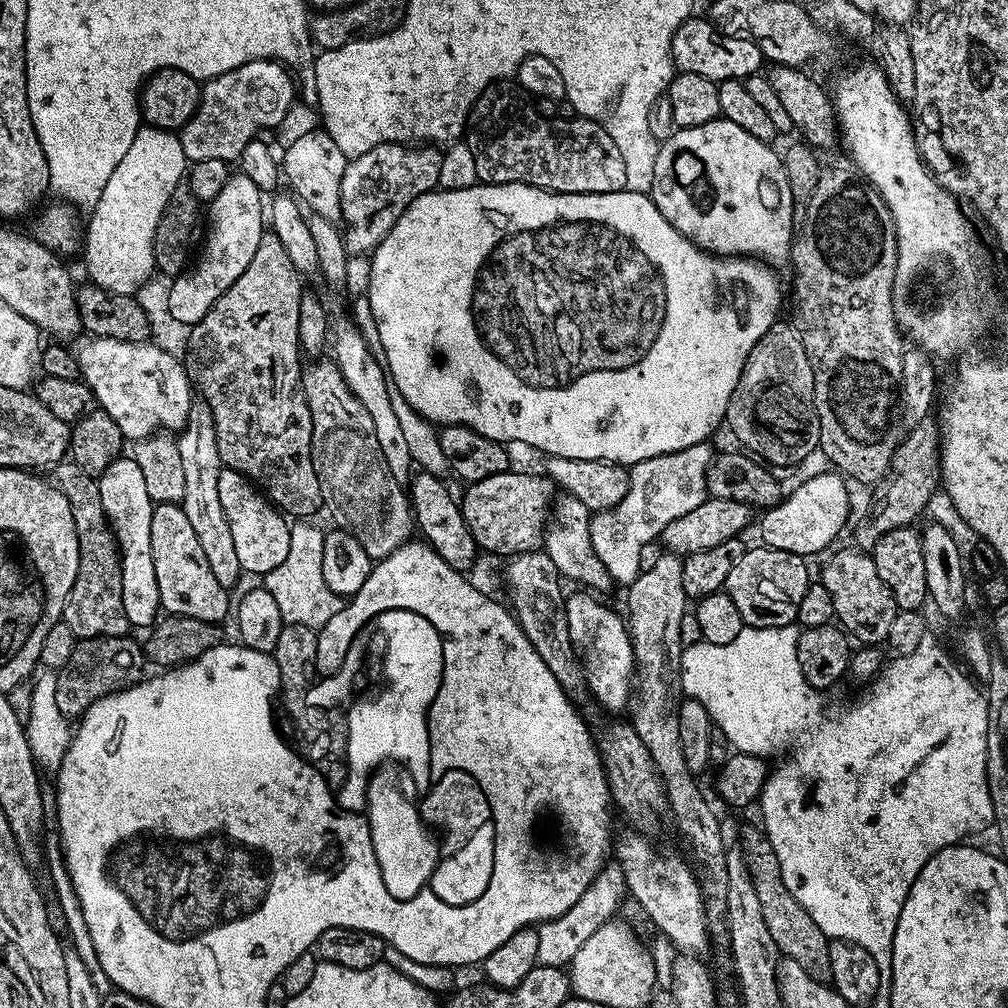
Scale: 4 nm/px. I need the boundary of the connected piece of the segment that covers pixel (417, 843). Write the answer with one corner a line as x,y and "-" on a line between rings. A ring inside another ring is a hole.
383,767
369,777
366,823
369,830
369,843
374,846
376,865
382,870
383,883
380,885
382,894
388,897
394,896
399,901
413,901
416,894
429,883
439,857
439,843
434,840
429,825
424,822
420,815
419,807
413,804
402,794
396,784
396,776
390,770
391,767

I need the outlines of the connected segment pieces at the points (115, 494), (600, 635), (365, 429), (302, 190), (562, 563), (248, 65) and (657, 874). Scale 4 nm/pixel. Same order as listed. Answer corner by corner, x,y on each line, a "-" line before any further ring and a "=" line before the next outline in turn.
132,458
115,460
98,477
102,494
102,510
108,515
108,525
116,536
116,544
120,547
120,565
122,566
122,606
126,609
126,618
133,629
151,629
161,615
160,595
158,594
158,574
154,574
154,549
150,547
150,518
152,502
145,487
145,475
142,474
138,462
=
584,590
571,593
568,610
568,625
570,638
576,648
580,663
584,666
584,679
587,691
592,691
595,703
601,709
612,714
629,707
634,696
634,665
632,662
632,639
623,619
616,620
616,616
608,608
603,608
595,595
=
320,358
310,364
303,369
302,379
312,419
312,465
318,474
324,508
332,515
335,527
358,538
362,550
379,562
408,543
413,535
409,497
394,474
390,474
374,434
374,421
366,414
366,406
346,386
335,359
=
317,128
305,137
298,138
284,149
280,165
285,181
290,182
296,198
313,214
335,223
341,221
341,184
348,158
335,145
328,132
=
557,495
544,529
542,548
547,552
550,562
554,562
554,566
558,566
561,577
565,581
573,580
576,586
583,586
593,593
601,594
600,592
608,592
614,588
614,581
610,570
606,570
606,566
602,566
602,558
598,558
598,554
594,554
594,546
590,542
591,525
590,510
586,505
578,502
578,498
573,496
=
251,60
229,72
209,79
200,92
198,110
179,129
185,161
195,162
206,158
218,158
229,162
239,161
242,150
263,128
279,129
282,118
291,110
297,99
296,88
292,85
293,73
278,60
=
628,830
620,841
615,841
615,863
624,871
631,899
640,903
640,908
652,919
657,933
666,935
675,947
684,954
703,957
708,948
710,925
708,912
704,908
706,899
702,884
696,881
692,868
680,856
663,856
647,835
636,830

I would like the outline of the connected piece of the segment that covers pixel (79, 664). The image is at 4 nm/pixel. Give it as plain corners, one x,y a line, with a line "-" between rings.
131,635
77,639
74,654
70,654
70,662
66,662
66,666
57,671
58,707
62,714
68,718
79,718
91,704
102,697
120,692
145,679
144,649
139,639
132,639

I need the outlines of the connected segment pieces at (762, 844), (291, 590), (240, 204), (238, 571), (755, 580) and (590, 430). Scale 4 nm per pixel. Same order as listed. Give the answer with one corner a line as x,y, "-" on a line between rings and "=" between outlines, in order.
745,827
741,831
739,847
746,858
750,878
754,878
754,891
758,893
758,903
762,906
762,918
770,930
770,938
774,938
781,957
798,962
798,966
802,966
812,980
828,984
832,978
829,938
818,930
818,922
802,910
798,898
786,890
786,882
782,882
782,866
778,866
778,854
774,854
768,833
756,828
=
296,522
291,529
290,554
286,554
286,562
282,562
282,566
274,566
274,570
262,577
262,587
274,594
274,602
278,602
278,610
285,624
310,626
319,630
326,626
326,622
336,619
345,601
334,594
334,590
326,586
326,578
322,578
324,532
316,529
312,522
=
235,173
231,175
227,182
226,186
222,188
220,194
218,194
217,198
212,200
209,203
208,208
210,208
210,224
206,226
206,233
202,242
202,249
204,248
204,252
201,254
196,266
191,265
188,269
185,269
181,274
176,276
169,284
171,284
168,290
168,296
166,298
166,310
169,316
178,324
182,324
185,328
191,328
193,325
197,324
209,313
210,309
213,308
214,302
218,300
242,276
242,273
248,266
250,266
250,261
254,258
254,253
258,250
258,243
261,241
261,234
266,230
266,222
262,220
262,199
264,199
263,193
260,188
254,185
254,182
250,180
250,178
246,178
246,176
241,173
=
193,403
188,423
179,433
178,443
186,472
186,492
182,503
184,513
186,518
190,518
190,526
194,526
194,534
198,534
198,542
206,554
206,562
210,562
210,571
214,573
214,578
218,578
224,588
235,589
235,584
239,582
240,576
242,577
242,569
238,562
238,553
234,550
230,522
226,522
226,513
222,511
222,501
218,498
218,474
222,465
214,418
208,404
=
757,546
749,547
738,558
730,578
726,578
724,588
728,596
734,598
738,614
742,614
749,628
777,628
793,623
798,614
798,605
802,602
810,583
805,557
795,556
786,550
774,550
=
479,182
466,190
433,190
414,198
414,202
410,202
410,206
406,206
402,218
398,218
398,222
394,222
390,234
386,234
386,238
382,238
376,251
371,253
370,260
372,260
372,265
368,268
366,295
370,302
370,310
376,319
374,336
375,339
380,339
381,349
379,348
379,351
382,356
382,351
384,351
383,359
386,361
386,371
391,385
401,390
402,396
406,398
406,402
413,407
413,410
425,420
431,421
433,425
465,424
466,427
472,428
478,434
491,440
507,442
509,445
529,444
530,447
544,452
545,457
609,460
611,464
631,466
646,458
686,450
695,444
705,443
709,439
708,435
719,424
725,423
730,398
741,387
742,377
749,367
750,350
754,350
758,338
762,338
762,334
766,334
766,330
770,330
770,326
777,323
779,316
776,315
780,312
780,280
772,273
775,271
767,263
742,256
713,256
711,252
702,251
697,244
691,244
686,237
678,234
678,230
674,230
674,226
670,226
670,222
666,222
666,218
662,218
651,195
643,192
625,190
606,194
570,194
569,192
547,192
544,188
535,188
529,184
482,184

